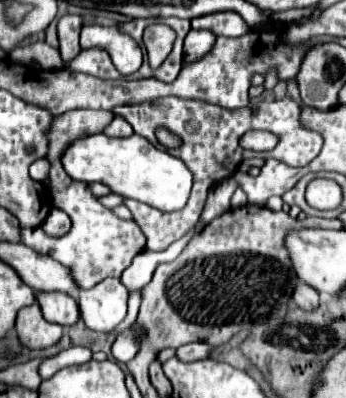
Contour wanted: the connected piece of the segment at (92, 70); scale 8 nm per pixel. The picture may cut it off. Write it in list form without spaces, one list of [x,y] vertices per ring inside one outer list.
[[[83,49],[75,59],[69,61],[69,71],[93,75],[99,79],[119,79],[119,71],[113,67],[111,57],[103,49]]]

